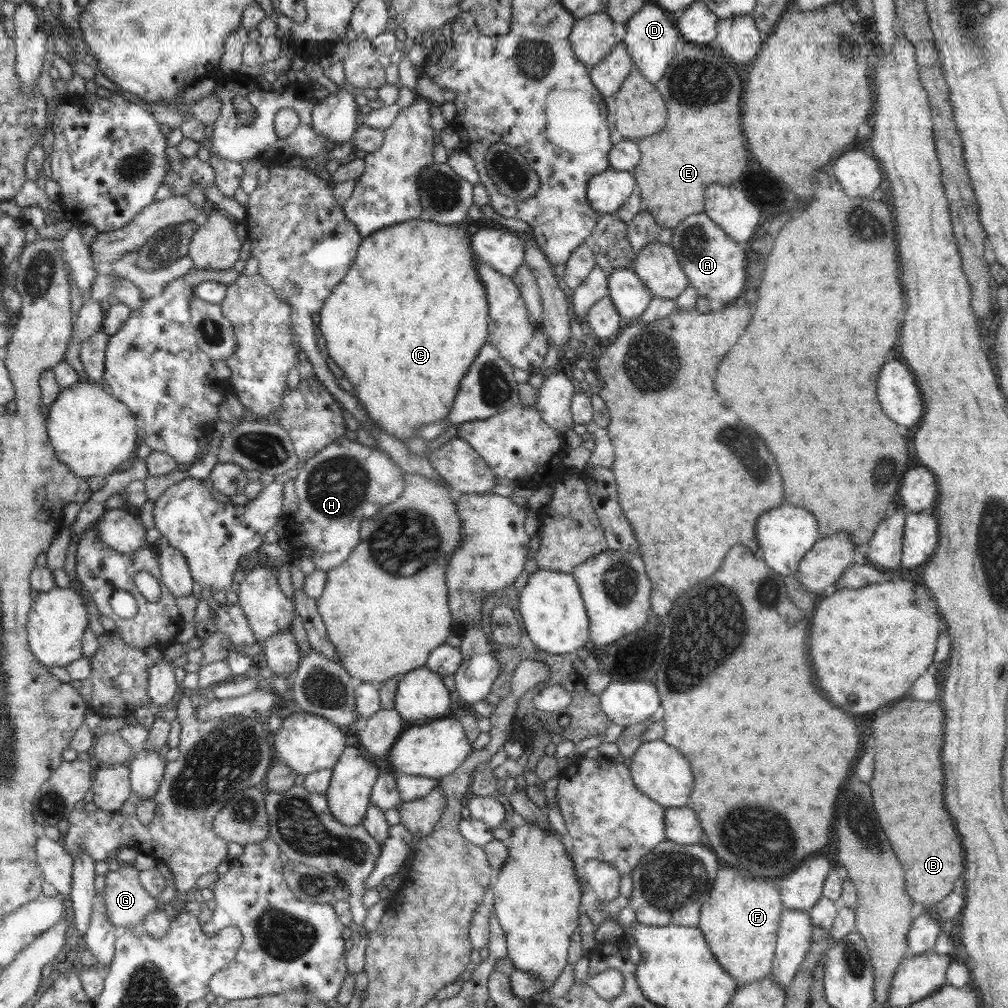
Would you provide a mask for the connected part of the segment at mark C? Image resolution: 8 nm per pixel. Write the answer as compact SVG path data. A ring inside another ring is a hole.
M420 218L393 224L362 239L354 263L347 270L344 278L334 287L319 310L318 330L324 336L326 350L328 350L327 356L331 365L336 371L344 373L344 376L351 382L354 388L354 397L365 408L367 415L371 416L369 419L378 428L399 438L405 444L407 438L421 435L424 424L436 424L437 421L442 421L448 416L461 380L476 360L480 347L487 342L490 317L486 289L479 279L475 267L475 264L479 261L477 258L472 251L471 236L466 233L466 229L460 229L456 224L442 225L432 220L423 221Z

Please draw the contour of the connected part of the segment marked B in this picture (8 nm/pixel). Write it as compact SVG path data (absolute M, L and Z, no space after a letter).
M904 700L894 704L890 712L878 716L872 724L876 740L874 778L870 782L874 810L892 848L904 866L906 891L914 902L931 908L952 892L954 882L964 872L962 844L952 826L950 814L944 810L944 772L940 762L944 734L944 712L938 702Z

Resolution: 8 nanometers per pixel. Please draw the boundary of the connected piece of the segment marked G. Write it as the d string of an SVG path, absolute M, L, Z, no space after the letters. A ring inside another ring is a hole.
M123 864L116 871L109 871L106 874L103 899L105 915L116 928L122 930L124 928L142 928L145 919L160 905L160 902L140 883L140 872L133 864Z

